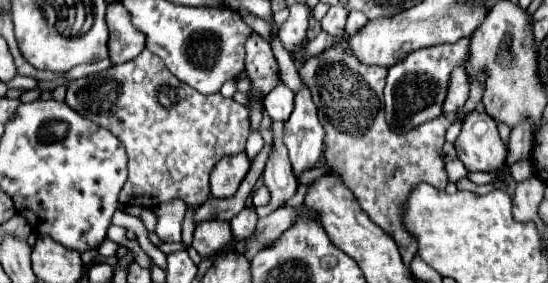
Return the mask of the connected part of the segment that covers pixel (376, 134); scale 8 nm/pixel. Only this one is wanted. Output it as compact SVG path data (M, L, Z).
M347 38L335 42L321 54L307 58L299 68L299 76L311 90L313 102L319 110L319 120L327 130L327 164L341 172L347 188L355 194L361 208L397 242L403 264L409 266L417 252L417 244L415 236L403 228L403 200L407 200L411 188L421 182L445 190L447 174L443 160L439 158L439 150L445 142L445 130L451 120L441 114L407 134L393 134L383 118L383 86L387 68L359 64L359 60L347 52Z

